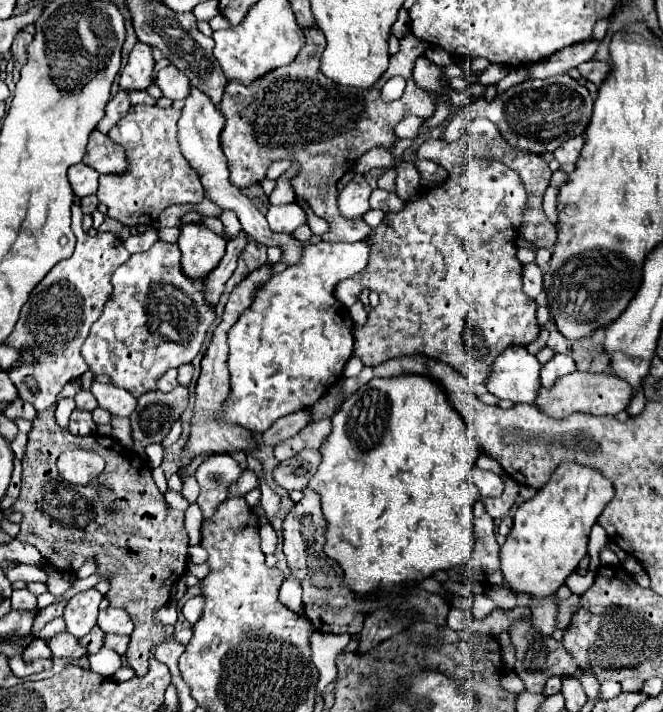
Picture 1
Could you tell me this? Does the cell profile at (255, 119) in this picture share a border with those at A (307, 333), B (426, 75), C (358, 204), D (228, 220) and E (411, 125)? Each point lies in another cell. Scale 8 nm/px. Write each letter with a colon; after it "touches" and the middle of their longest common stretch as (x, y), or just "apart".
A: touches (344, 241)
B: touches (417, 83)
C: touches (342, 214)
D: apart
E: touches (402, 118)

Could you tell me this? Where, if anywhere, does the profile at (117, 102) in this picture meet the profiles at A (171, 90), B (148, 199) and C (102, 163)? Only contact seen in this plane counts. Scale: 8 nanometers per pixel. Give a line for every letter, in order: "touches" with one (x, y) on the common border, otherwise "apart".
A: apart
B: touches (119, 119)
C: touches (101, 131)

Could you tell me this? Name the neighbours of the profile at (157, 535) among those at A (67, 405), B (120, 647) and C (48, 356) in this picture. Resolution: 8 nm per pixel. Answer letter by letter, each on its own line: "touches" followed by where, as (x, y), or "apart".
A: touches (56, 420)
B: touches (128, 645)
C: touches (46, 409)

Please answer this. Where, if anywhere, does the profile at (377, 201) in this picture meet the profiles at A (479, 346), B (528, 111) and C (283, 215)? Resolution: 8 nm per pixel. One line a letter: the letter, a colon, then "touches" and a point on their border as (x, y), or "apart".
A: touches (400, 210)
B: apart
C: apart

